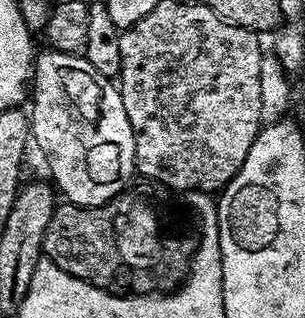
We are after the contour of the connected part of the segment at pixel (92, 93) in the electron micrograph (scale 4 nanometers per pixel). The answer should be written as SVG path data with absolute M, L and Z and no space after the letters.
M44 50L34 60L34 71L30 81L30 136L48 159L52 171L50 180L59 195L67 203L83 208L97 208L118 195L116 188L116 140L127 141L132 127L126 118L126 106L122 106L120 89L109 77L104 76L83 55L70 52Z

